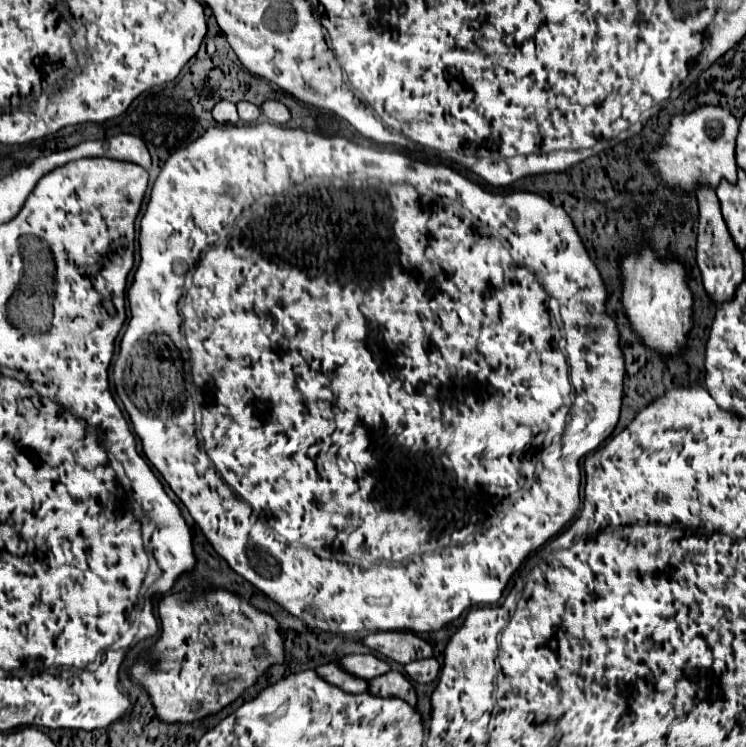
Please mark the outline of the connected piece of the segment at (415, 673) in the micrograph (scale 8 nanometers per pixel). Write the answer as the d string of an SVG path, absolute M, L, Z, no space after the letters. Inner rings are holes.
M430 657L430 659L420 659L420 661L404 665L404 671L416 683L430 683L430 681L434 681L438 677L440 665L438 665L438 661L434 657Z

